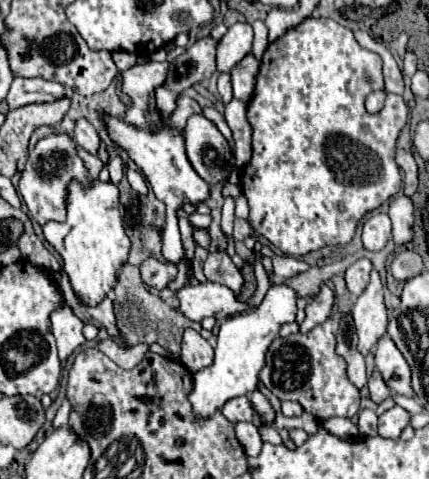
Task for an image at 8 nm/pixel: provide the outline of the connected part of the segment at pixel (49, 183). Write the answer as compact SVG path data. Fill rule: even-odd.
M50 133L48 137L42 137L36 147L30 149L18 183L18 193L28 205L30 217L40 225L46 225L48 221L66 221L66 189L70 181L78 181L84 189L90 189L92 181L88 169L84 167L84 161L78 157L74 139L66 133ZM60 155L64 155L62 161L58 159Z

